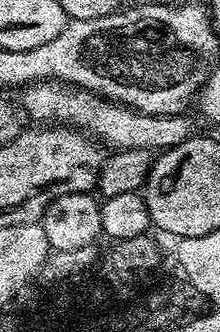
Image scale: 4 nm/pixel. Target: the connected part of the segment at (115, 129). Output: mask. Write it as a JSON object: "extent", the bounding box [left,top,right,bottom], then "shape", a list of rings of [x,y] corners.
{"extent":[21,81,191,149],"shape":[[[57,81],[31,83],[21,92],[22,99],[30,106],[30,115],[34,119],[67,119],[70,125],[84,128],[87,132],[95,131],[100,138],[111,143],[111,148],[125,149],[128,147],[166,147],[172,149],[185,139],[191,138],[190,123],[181,114],[177,115],[143,115],[142,112],[115,103],[93,91],[67,89]]]}

